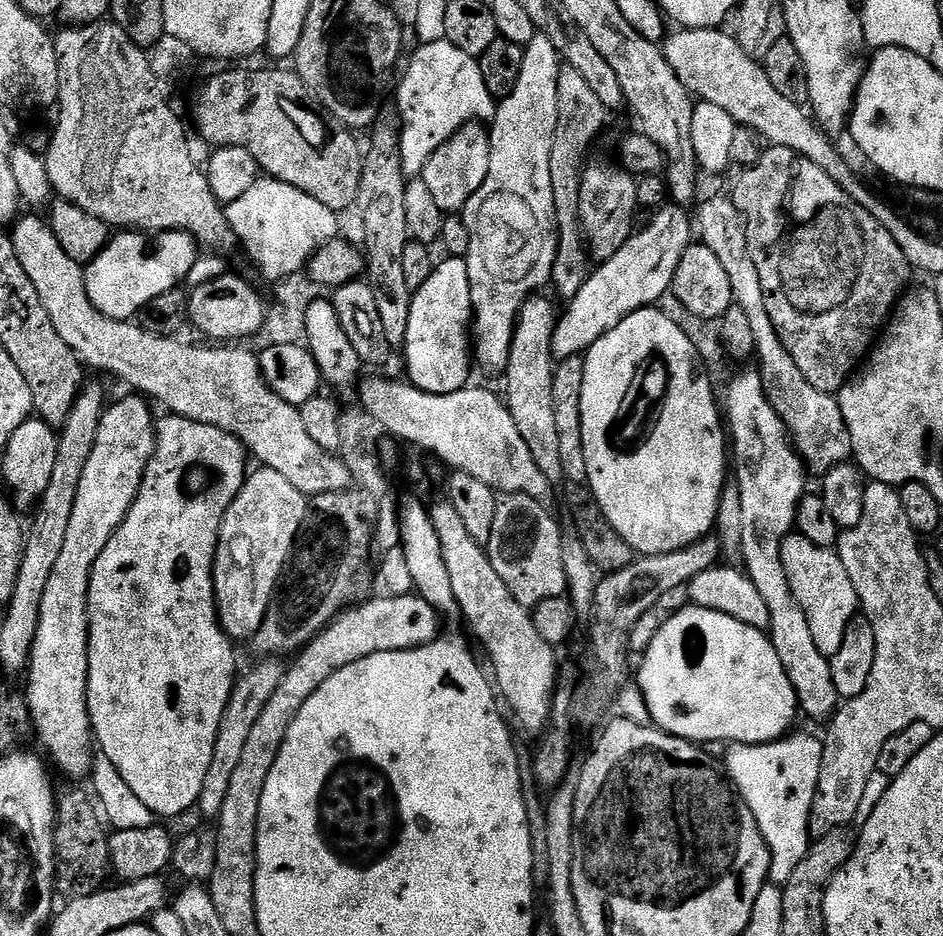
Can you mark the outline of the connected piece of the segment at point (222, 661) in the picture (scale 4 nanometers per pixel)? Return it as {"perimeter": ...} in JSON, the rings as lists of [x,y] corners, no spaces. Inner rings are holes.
{"perimeter":[[[171,414],[165,415],[165,420],[161,419],[156,425],[156,449],[150,458],[150,462],[144,471],[142,478],[142,486],[138,490],[138,494],[134,498],[134,502],[130,506],[130,510],[126,514],[126,518],[118,526],[118,530],[110,538],[110,542],[106,542],[106,548],[102,550],[102,554],[98,554],[98,560],[92,564],[92,577],[88,580],[88,713],[90,714],[90,731],[94,737],[95,743],[98,745],[99,751],[106,758],[110,758],[110,762],[114,766],[114,770],[118,770],[118,774],[122,774],[122,782],[126,782],[126,786],[130,790],[134,790],[134,794],[138,794],[138,798],[142,798],[142,802],[147,808],[152,811],[153,817],[160,818],[160,816],[180,816],[183,812],[188,812],[197,807],[200,795],[202,794],[202,782],[206,782],[206,770],[210,770],[210,758],[214,758],[214,742],[218,738],[218,726],[222,722],[222,714],[228,705],[228,699],[232,693],[232,686],[237,679],[238,671],[236,672],[236,656],[232,653],[234,648],[233,641],[229,640],[224,634],[223,628],[218,623],[218,609],[214,599],[214,569],[216,564],[216,548],[218,552],[218,545],[220,544],[220,526],[222,523],[222,504],[216,500],[207,500],[204,496],[196,496],[193,500],[187,500],[184,497],[184,475],[187,474],[191,468],[196,468],[199,464],[205,464],[212,472],[220,472],[220,480],[224,484],[228,484],[229,497],[234,497],[240,493],[240,488],[245,482],[246,471],[244,472],[244,456],[246,457],[246,449],[237,436],[232,433],[222,430],[218,426],[210,426],[202,422],[194,422],[187,420],[181,416],[174,416]]]}

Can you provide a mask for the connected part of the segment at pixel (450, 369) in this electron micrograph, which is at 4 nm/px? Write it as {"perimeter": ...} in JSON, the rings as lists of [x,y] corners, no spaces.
{"perimeter":[[[463,255],[452,256],[435,265],[426,278],[422,287],[415,289],[412,305],[408,311],[408,325],[402,351],[404,364],[408,367],[407,379],[413,388],[420,388],[430,394],[450,394],[465,387],[468,380],[468,360],[470,364],[470,329],[473,327],[472,318],[472,291],[470,290],[470,274],[468,261]]]}

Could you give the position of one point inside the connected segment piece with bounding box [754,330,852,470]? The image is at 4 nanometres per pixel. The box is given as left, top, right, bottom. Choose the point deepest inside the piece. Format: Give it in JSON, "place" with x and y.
{"place":[815,420]}

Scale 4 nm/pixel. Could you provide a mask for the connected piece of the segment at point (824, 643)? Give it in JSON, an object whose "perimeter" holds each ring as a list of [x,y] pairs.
{"perimeter":[[[799,534],[785,536],[782,546],[782,566],[786,570],[790,590],[802,614],[806,614],[806,622],[810,622],[810,634],[814,634],[814,646],[818,646],[818,650],[822,650],[822,654],[826,657],[838,654],[838,650],[842,650],[842,638],[846,638],[846,626],[858,612],[854,582],[850,582],[846,566],[842,566],[839,555],[833,549],[819,548],[817,544]]]}

